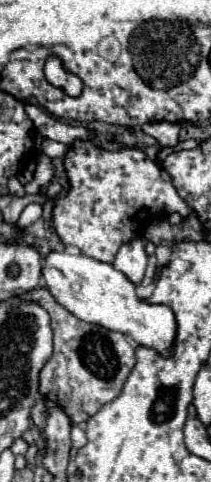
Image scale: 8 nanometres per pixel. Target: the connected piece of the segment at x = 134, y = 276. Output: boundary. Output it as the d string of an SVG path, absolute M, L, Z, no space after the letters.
M136 238L128 244L124 244L114 260L114 268L120 270L132 284L140 284L146 270L146 252L144 252L144 240Z

